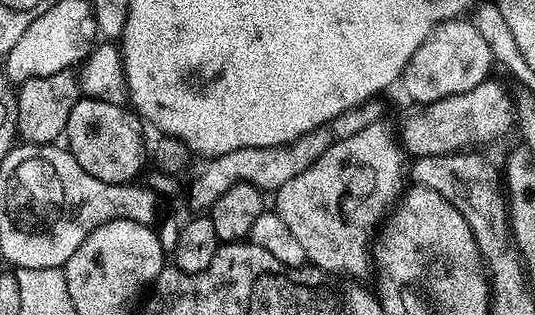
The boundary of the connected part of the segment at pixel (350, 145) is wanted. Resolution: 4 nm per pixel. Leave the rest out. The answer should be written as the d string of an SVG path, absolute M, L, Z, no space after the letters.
M386 120L373 122L368 124L368 128L360 128L356 136L331 141L329 148L308 168L304 168L300 176L292 176L288 184L281 186L276 192L276 213L280 220L284 220L284 224L288 224L292 236L300 240L311 263L315 262L320 269L330 274L347 274L354 278L350 280L360 280L356 278L364 277L370 270L370 241L374 238L378 221L385 216L390 205L393 207L403 197L402 173L407 173L407 162L395 128L393 130Z

